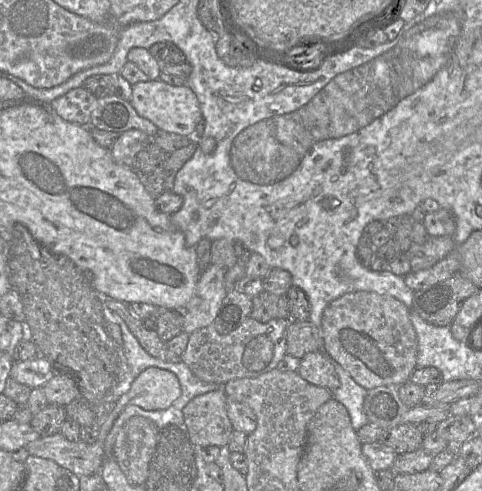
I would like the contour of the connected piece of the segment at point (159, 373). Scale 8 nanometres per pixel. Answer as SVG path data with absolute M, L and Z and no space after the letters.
M149 367L142 371L114 403L101 424L98 442L104 443L119 414L128 405L136 405L146 411L169 408L181 395L178 378L169 370Z

